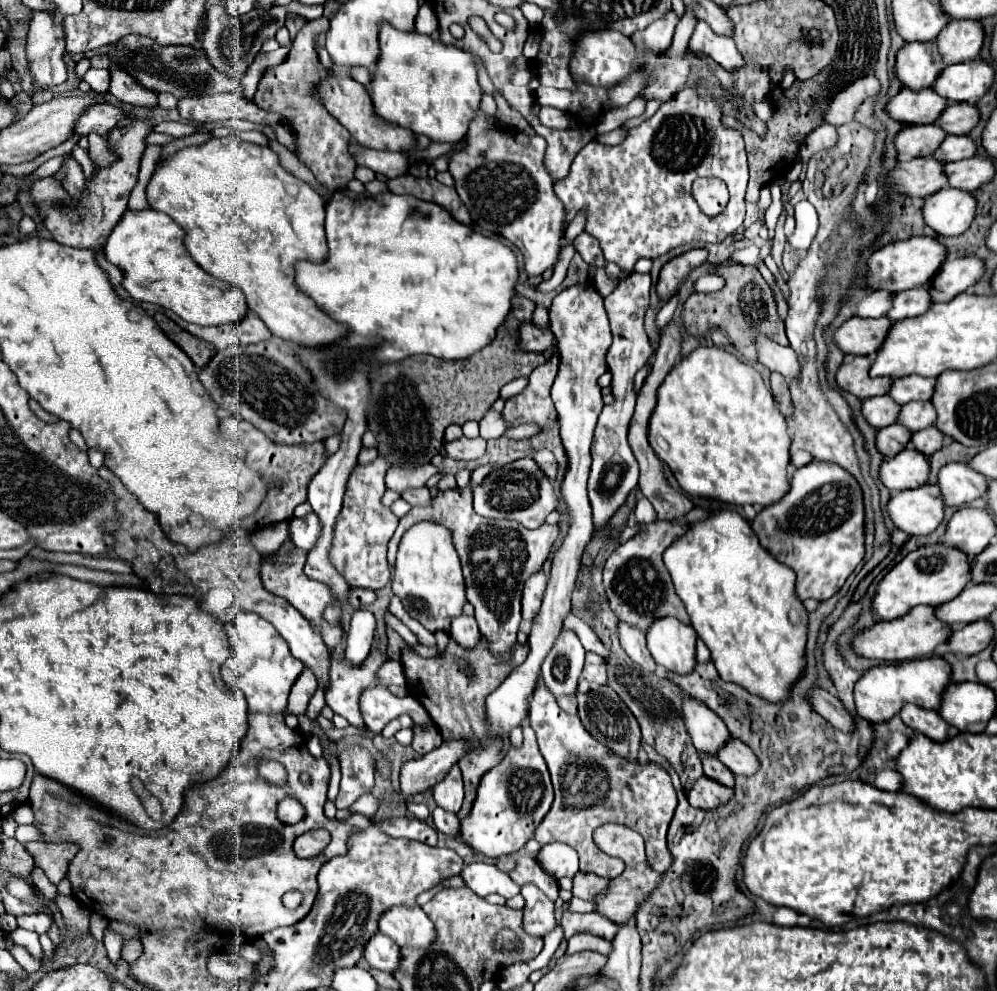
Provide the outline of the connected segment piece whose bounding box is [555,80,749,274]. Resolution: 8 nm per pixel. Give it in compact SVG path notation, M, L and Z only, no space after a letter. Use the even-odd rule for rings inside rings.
M699 80L673 100L661 104L653 118L645 120L637 128L631 128L621 144L603 146L595 140L589 142L575 156L567 178L555 182L555 194L565 204L567 222L571 222L579 210L587 210L585 232L599 240L607 262L615 262L621 270L633 274L633 266L639 258L659 258L669 250L689 242L719 244L727 236L735 234L745 220L747 178L743 136L739 130L727 128L721 122L721 106L715 102L707 82ZM697 176L719 178L727 184L731 198L721 214L707 216L701 212L691 194L691 184Z

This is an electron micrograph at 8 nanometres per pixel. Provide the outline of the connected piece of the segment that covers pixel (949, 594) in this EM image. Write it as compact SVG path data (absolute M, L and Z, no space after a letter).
M943 542L921 546L915 552L907 554L879 584L873 598L873 612L879 620L895 620L905 616L913 606L929 604L939 606L953 600L961 590L971 582L971 564L965 552L945 546Z

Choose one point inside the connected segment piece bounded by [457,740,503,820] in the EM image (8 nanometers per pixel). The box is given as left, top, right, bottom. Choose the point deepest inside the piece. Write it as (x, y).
(473, 766)

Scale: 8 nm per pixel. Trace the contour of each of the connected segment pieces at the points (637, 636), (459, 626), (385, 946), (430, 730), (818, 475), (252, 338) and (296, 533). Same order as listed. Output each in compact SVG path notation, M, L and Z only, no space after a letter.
M619 622L619 638L621 638L621 646L631 656L633 662L637 662L641 668L645 668L649 672L655 670L655 662L647 650L647 640L641 630L631 628L625 622Z
M457 616L453 618L451 622L451 630L449 630L449 636L463 648L473 648L477 646L477 642L481 640L481 634L479 634L479 628L477 628L477 622L473 616Z
M377 932L365 946L365 960L371 964L371 968L393 974L397 972L399 960L401 960L399 946L385 934Z
M433 724L427 726L427 728L419 728L419 726L415 726L413 732L415 732L415 738L413 738L411 748L413 748L415 752L427 754L427 752L435 750L437 746L441 746L441 742L443 742L439 730L435 732L435 726L433 726Z
M809 462L791 476L791 490L777 504L763 508L751 522L763 548L797 574L801 600L827 600L837 594L865 556L863 492L853 474L833 462Z
M247 312L245 320L241 324L235 326L235 334L241 342L241 346L249 346L249 344L257 344L263 340L271 338L271 332L267 330L267 326L261 326L261 318L255 312Z
M311 512L305 518L293 518L289 530L291 530L293 544L309 552L313 542L317 542L317 534L321 534L321 520L317 518L315 512Z

